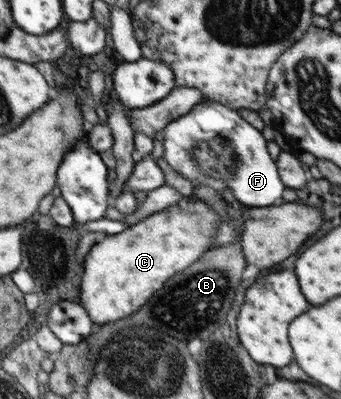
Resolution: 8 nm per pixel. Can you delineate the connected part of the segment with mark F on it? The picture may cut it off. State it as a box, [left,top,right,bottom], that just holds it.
[163,100,284,207]

